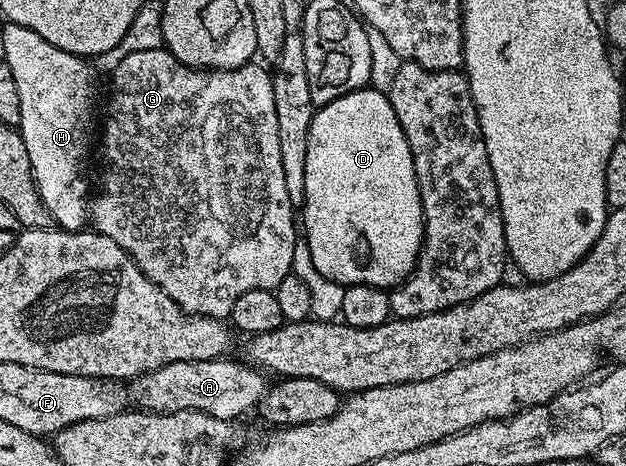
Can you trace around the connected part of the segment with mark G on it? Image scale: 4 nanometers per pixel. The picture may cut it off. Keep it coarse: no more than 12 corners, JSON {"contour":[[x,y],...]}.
{"contour":[[117,62],[91,226],[181,310],[293,269],[272,73]]}

